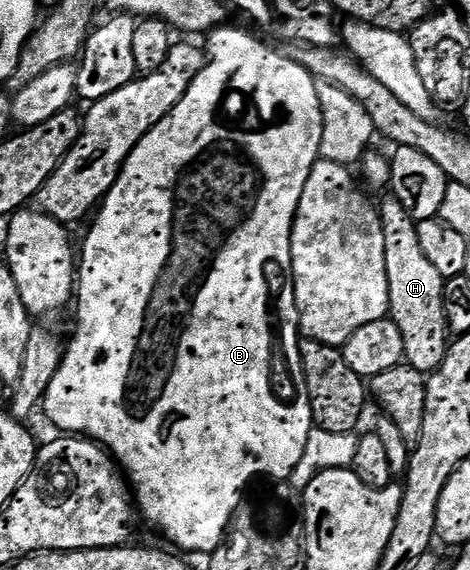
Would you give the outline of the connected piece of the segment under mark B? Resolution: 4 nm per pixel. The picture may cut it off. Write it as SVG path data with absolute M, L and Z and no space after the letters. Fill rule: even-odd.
M222 25L208 36L207 51L211 58L199 77L191 81L179 105L175 105L175 109L171 109L171 113L163 117L163 121L159 121L159 125L155 125L155 129L151 129L139 145L135 145L121 166L115 185L105 194L88 224L89 232L85 235L81 251L79 247L79 266L75 271L77 332L70 343L68 340L65 356L43 400L43 412L61 430L58 432L100 443L120 464L128 486L135 492L135 507L140 518L142 515L151 526L158 527L174 543L170 544L182 552L216 551L225 539L229 522L243 502L241 494L245 486L256 475L281 479L277 481L288 480L295 465L303 461L307 437L311 437L315 429L301 364L301 344L296 338L293 340L293 331L295 335L298 326L291 233L295 213L299 209L299 197L303 197L303 185L307 185L307 177L311 177L311 169L321 154L323 113L317 92L318 80L288 54L281 52L280 55L251 32L229 26ZM276 359L281 359L281 379L285 382L282 387L280 377L273 375Z

